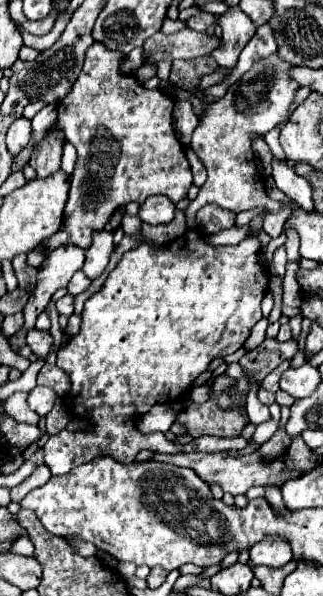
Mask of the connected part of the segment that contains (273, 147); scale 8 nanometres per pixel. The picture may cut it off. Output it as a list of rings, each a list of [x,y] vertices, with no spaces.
[[[287,120],[264,135],[265,142],[269,146],[273,156],[276,159],[281,159],[281,161],[283,161],[283,159],[286,160],[286,156],[280,145],[279,135],[280,135],[281,128],[286,122]]]

